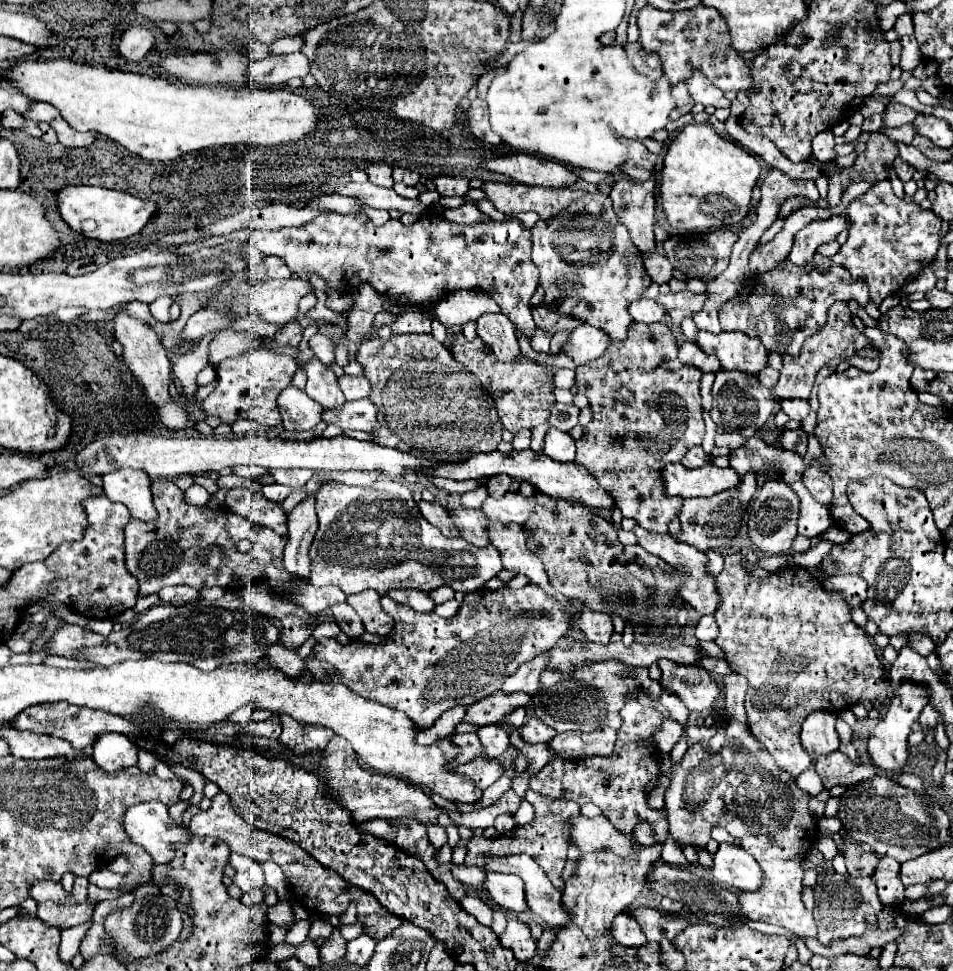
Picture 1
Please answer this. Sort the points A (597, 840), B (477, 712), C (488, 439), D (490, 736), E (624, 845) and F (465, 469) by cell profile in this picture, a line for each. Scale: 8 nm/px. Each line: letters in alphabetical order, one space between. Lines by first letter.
A E
B
C
D
F

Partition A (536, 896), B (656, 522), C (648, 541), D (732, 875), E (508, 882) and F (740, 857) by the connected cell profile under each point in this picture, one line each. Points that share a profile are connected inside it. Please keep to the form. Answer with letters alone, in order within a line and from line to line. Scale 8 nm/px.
A
B
C
D F
E

